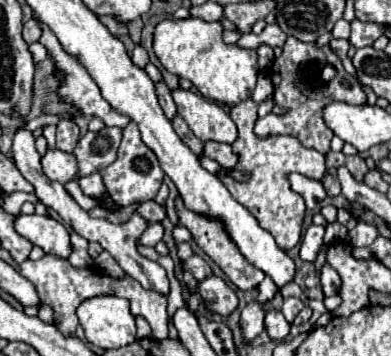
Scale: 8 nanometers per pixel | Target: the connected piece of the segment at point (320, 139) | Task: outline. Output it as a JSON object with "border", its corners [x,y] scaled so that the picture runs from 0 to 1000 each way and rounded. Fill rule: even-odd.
{"border":[[[734,104],[729,126],[724,126],[724,154],[698,171],[698,183],[688,194],[688,216],[693,216],[693,228],[703,239],[703,289],[729,301],[734,317],[708,323],[703,340],[698,340],[698,329],[688,329],[693,334],[688,346],[683,346],[683,329],[657,334],[647,368],[668,390],[683,390],[683,385],[698,385],[698,379],[739,379],[739,385],[765,390],[765,402],[775,413],[801,413],[801,419],[811,419],[821,430],[836,430],[844,421],[844,399],[854,374],[826,337],[826,295],[836,295],[847,284],[877,284],[877,289],[898,289],[898,295],[934,295],[939,289],[939,267],[934,267],[928,244],[918,239],[918,228],[903,211],[893,211],[877,194],[867,160],[847,143],[841,126],[811,132],[811,121],[775,121],[775,115],[754,110],[754,104]]]}

